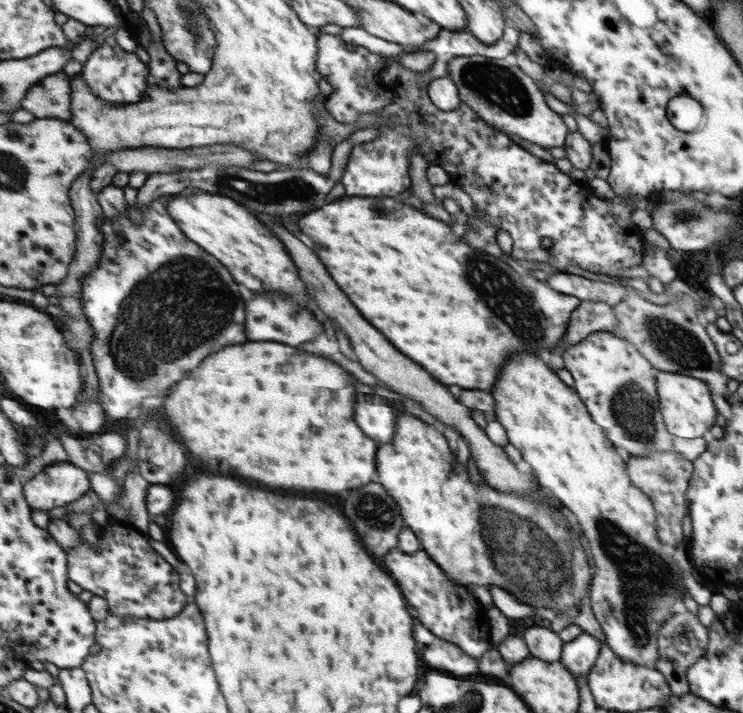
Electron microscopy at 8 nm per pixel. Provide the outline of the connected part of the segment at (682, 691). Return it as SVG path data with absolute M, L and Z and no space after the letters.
M691 612L674 613L664 625L661 626L660 636L658 637L658 651L660 658L656 664L656 670L661 671L669 684L669 688L674 696L684 696L691 692L692 687L686 682L686 670L688 666L696 664L700 656L705 656L708 652L708 631L700 620Z

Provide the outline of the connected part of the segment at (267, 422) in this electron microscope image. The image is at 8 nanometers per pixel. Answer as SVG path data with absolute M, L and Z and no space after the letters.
M246 342L242 346L230 346L220 350L216 356L212 354L206 362L202 362L202 366L198 370L192 370L190 376L182 382L178 382L172 388L172 394L166 400L164 410L168 410L168 418L174 424L176 432L184 438L186 446L190 446L190 450L206 464L216 466L216 464L228 464L232 472L242 474L244 478L252 478L252 480L260 480L266 482L266 486L270 488L282 488L282 490L308 490L308 492L340 492L340 490L352 490L352 488L360 488L376 476L378 446L376 441L361 429L361 425L354 420L354 398L356 398L356 388L352 386L352 376L334 361L328 358L320 358L320 356L312 356L310 352L300 352L298 348L292 346L284 346L278 342Z

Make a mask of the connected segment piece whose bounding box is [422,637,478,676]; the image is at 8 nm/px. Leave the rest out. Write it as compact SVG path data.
M436 637L432 644L428 644L428 648L424 648L422 654L424 654L426 662L438 670L448 670L448 672L454 672L458 676L478 672L476 658L468 656L456 644L442 638Z

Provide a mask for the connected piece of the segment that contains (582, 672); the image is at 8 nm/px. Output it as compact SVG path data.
M584 629L576 638L563 644L559 661L569 667L574 675L586 677L600 654L602 638L600 634Z

